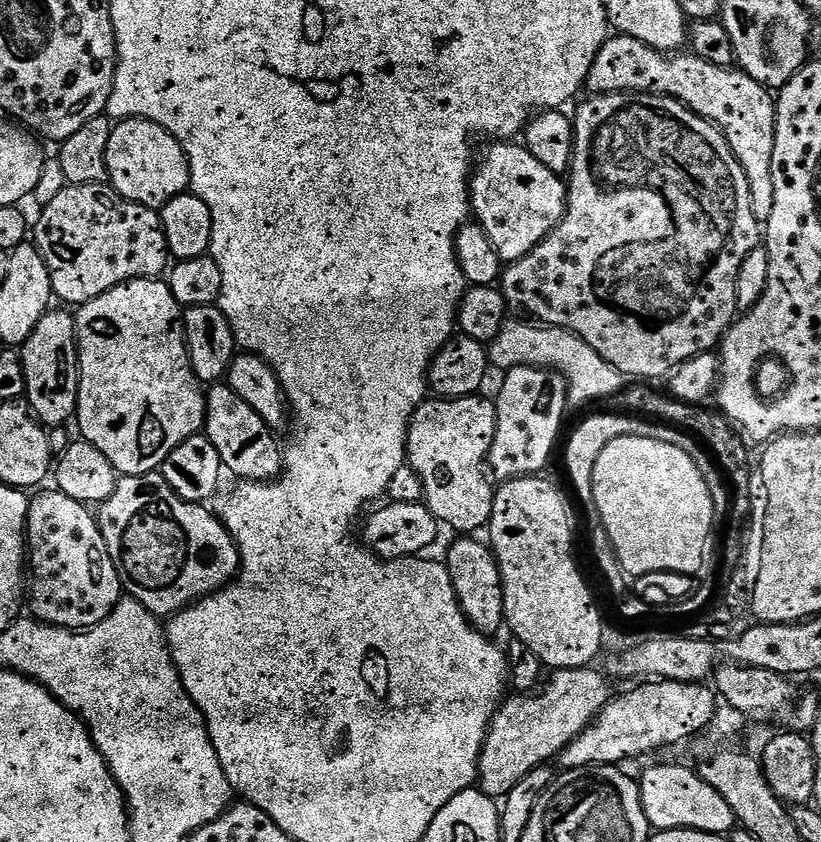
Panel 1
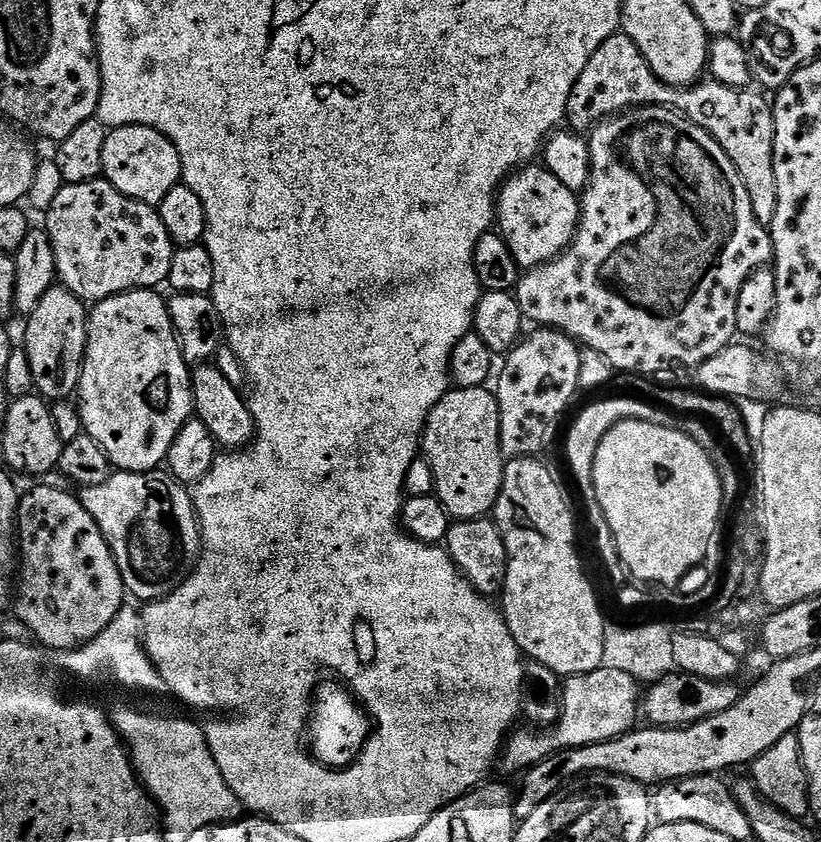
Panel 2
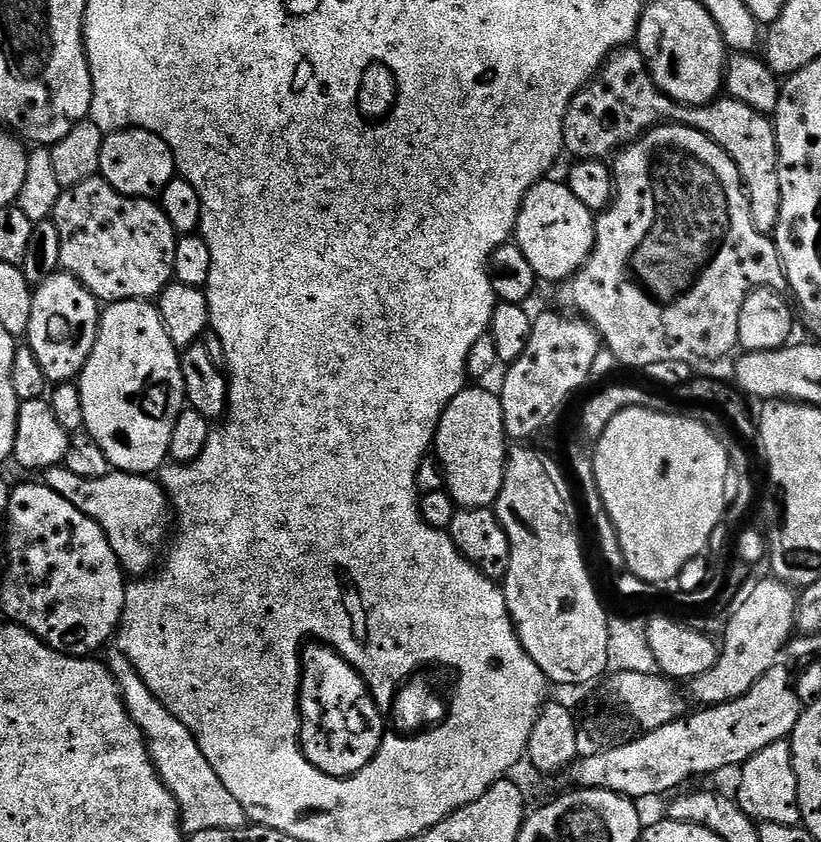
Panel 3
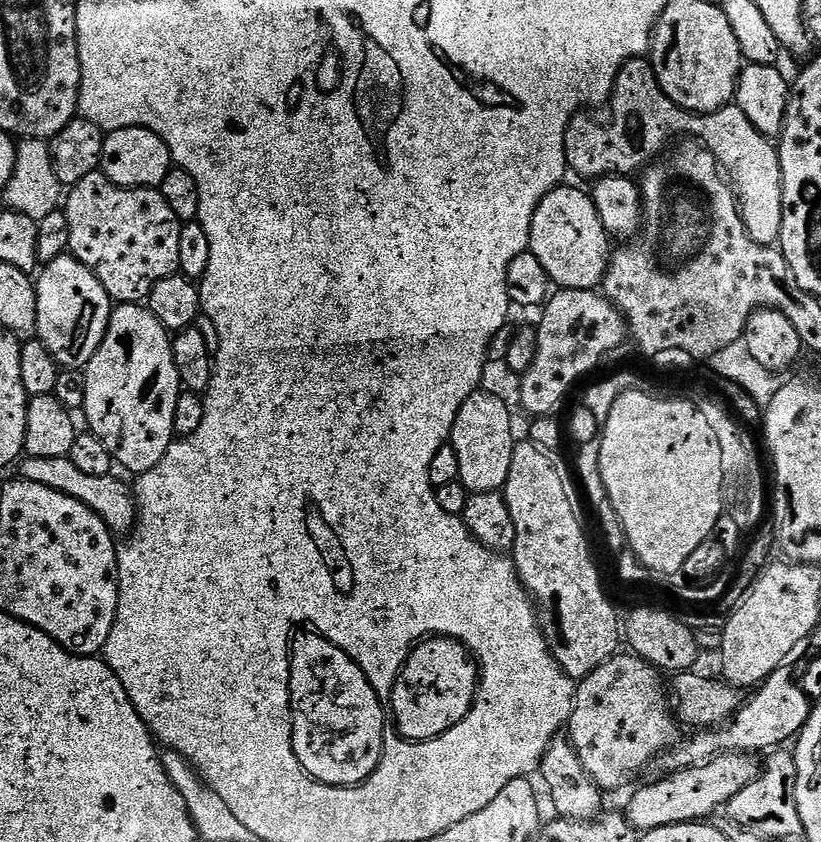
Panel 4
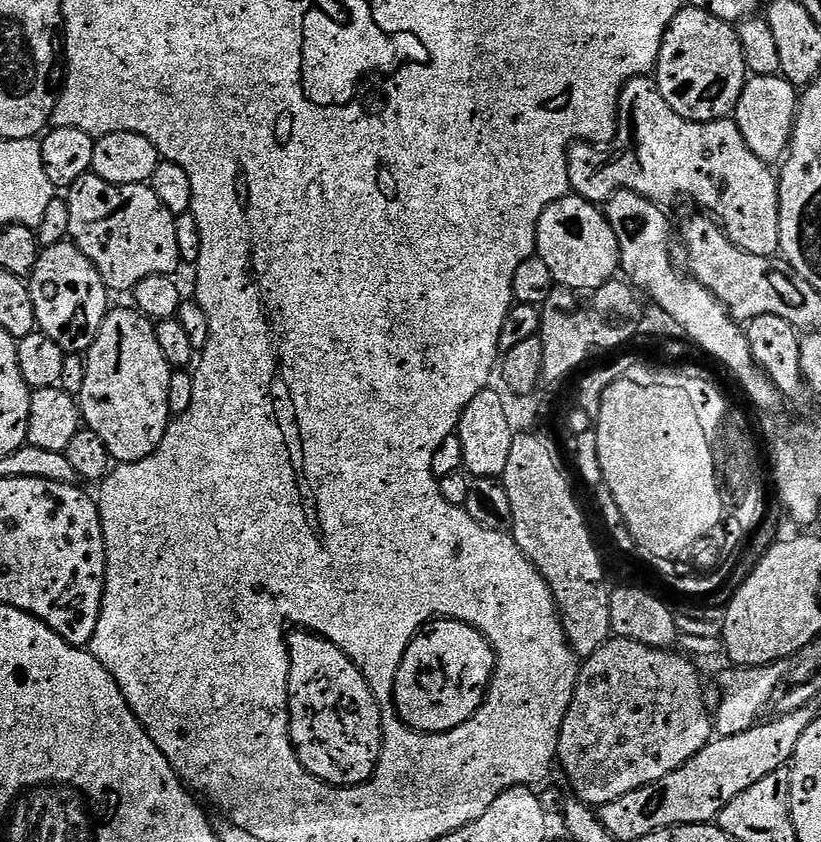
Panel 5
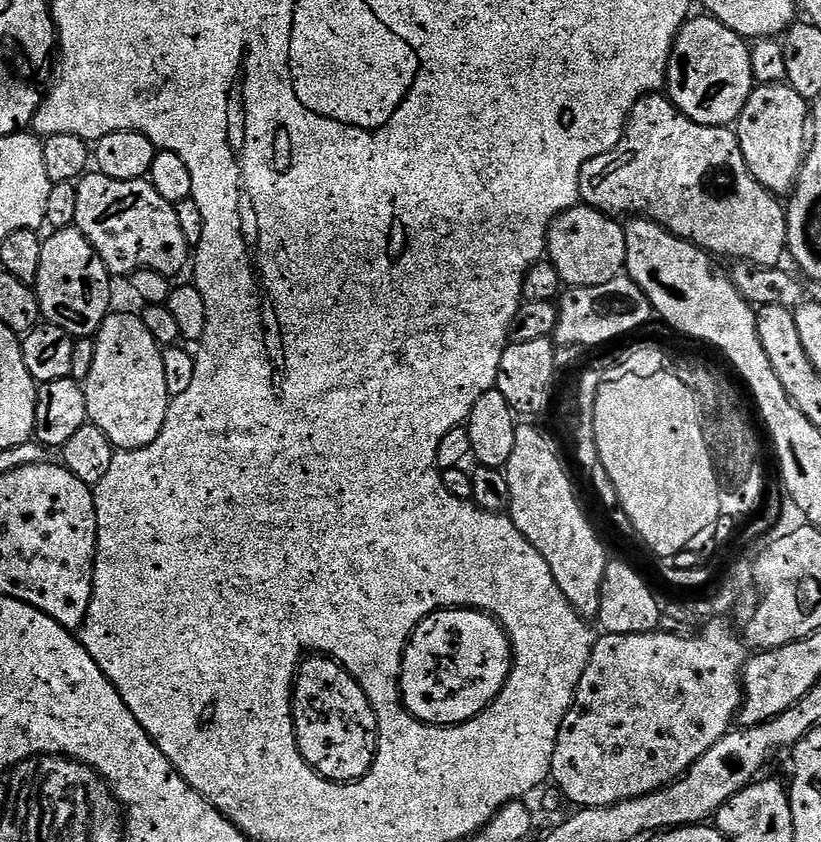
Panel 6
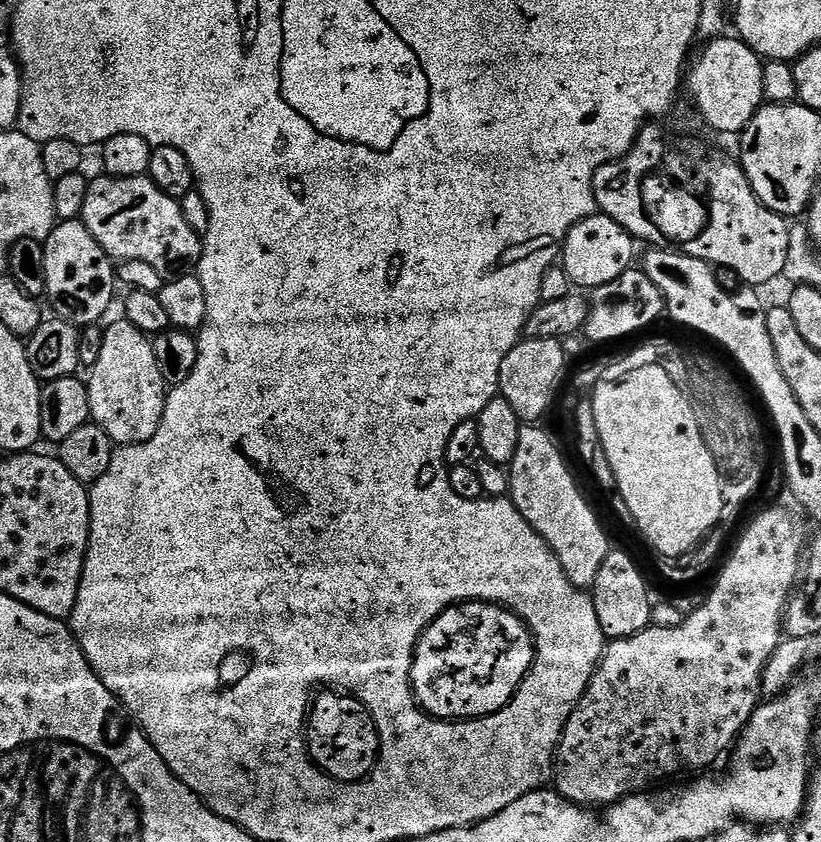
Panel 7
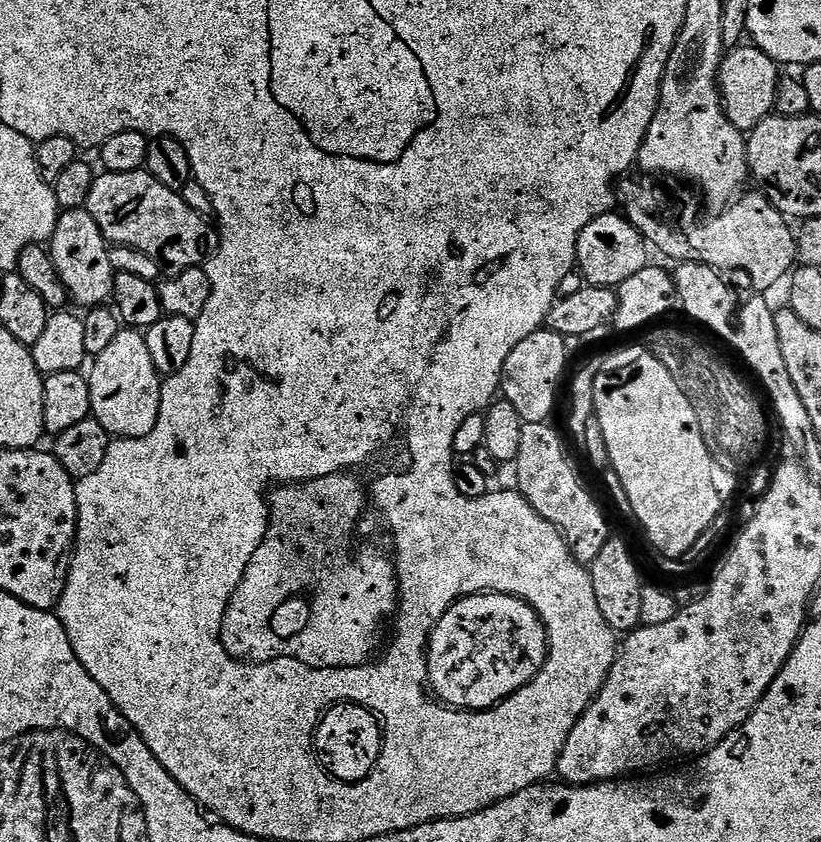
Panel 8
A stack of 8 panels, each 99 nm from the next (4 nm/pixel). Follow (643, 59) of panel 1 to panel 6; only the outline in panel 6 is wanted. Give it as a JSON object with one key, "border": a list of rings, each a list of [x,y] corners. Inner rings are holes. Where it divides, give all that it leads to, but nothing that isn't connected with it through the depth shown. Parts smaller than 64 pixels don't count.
{"border":[[[649,94],[640,99],[634,106],[634,110],[628,116],[628,124],[624,128],[624,136],[606,154],[598,154],[582,166],[580,175],[580,199],[587,207],[596,208],[605,214],[617,214],[616,212],[628,212],[624,214],[643,214],[647,219],[661,224],[667,232],[672,232],[678,238],[689,240],[691,244],[697,244],[709,254],[720,256],[733,256],[733,261],[747,262],[762,268],[770,268],[781,263],[780,259],[786,256],[788,246],[788,214],[785,205],[773,193],[767,192],[761,184],[750,174],[746,166],[746,158],[742,158],[742,146],[738,142],[735,131],[731,127],[715,128],[714,126],[702,126],[690,118],[686,118],[672,105],[671,100],[664,94]]]}

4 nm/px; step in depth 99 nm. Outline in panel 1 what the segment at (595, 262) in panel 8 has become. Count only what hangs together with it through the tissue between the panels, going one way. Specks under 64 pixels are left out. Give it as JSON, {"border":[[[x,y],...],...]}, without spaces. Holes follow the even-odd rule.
{"border":[[[492,142],[484,152],[484,157],[479,157],[478,167],[470,180],[470,195],[472,198],[472,216],[475,223],[486,230],[490,242],[498,250],[501,261],[511,262],[520,260],[534,250],[547,238],[564,220],[568,209],[568,186],[557,173],[546,170],[534,154],[516,142]]]}

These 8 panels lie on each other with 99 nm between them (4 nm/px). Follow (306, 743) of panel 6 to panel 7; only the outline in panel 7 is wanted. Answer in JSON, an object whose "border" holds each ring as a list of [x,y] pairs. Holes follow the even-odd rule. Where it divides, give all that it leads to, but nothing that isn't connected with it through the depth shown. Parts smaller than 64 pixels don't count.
{"border":[[[324,690],[315,697],[306,721],[306,743],[316,767],[341,782],[365,779],[375,768],[380,751],[380,735],[376,732],[373,713],[355,696],[336,690]]]}

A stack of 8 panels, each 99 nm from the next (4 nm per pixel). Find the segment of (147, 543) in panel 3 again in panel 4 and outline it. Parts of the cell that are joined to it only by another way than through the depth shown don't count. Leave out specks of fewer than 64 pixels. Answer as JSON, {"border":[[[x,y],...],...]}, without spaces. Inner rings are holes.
{"border":[[[25,455],[19,461],[19,475],[30,482],[38,482],[40,486],[50,486],[50,490],[58,490],[78,502],[82,502],[90,510],[94,510],[104,520],[104,525],[113,533],[127,533],[136,523],[136,502],[134,492],[116,477],[116,474],[99,476],[98,474],[86,474],[78,470],[74,462],[67,456],[58,458],[38,458]]]}

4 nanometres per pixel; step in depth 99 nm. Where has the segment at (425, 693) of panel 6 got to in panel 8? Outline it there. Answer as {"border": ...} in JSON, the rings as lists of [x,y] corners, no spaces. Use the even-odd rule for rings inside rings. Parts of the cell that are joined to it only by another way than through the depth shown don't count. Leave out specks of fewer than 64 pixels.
{"border":[[[505,592],[466,596],[446,610],[428,640],[428,683],[435,699],[447,707],[483,712],[486,708],[495,708],[509,696],[515,696],[519,688],[531,684],[547,657],[548,632],[533,605],[516,596],[507,596]]]}

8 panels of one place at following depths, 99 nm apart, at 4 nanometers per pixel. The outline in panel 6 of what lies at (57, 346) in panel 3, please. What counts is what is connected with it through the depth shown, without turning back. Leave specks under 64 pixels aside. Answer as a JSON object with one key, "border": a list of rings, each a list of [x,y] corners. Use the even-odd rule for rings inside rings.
{"border":[[[76,227],[62,228],[51,235],[42,243],[42,262],[38,266],[38,278],[34,285],[40,315],[47,323],[66,330],[66,334],[74,338],[95,337],[113,307],[113,277],[94,246],[90,246]]]}

